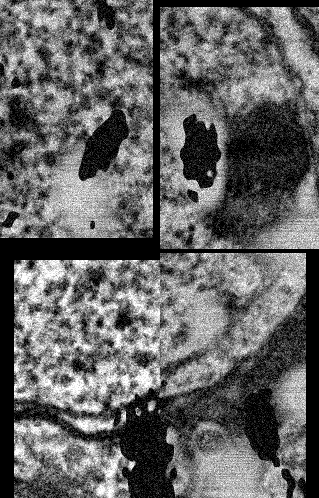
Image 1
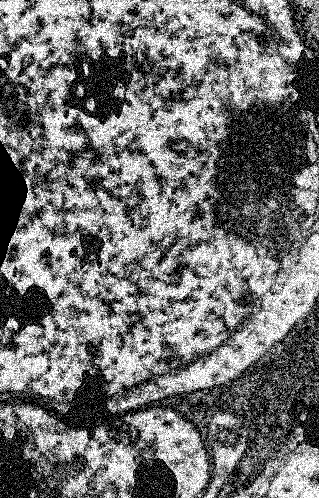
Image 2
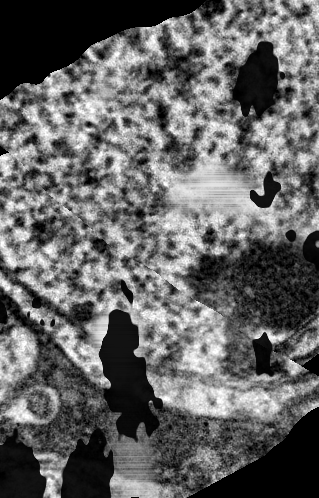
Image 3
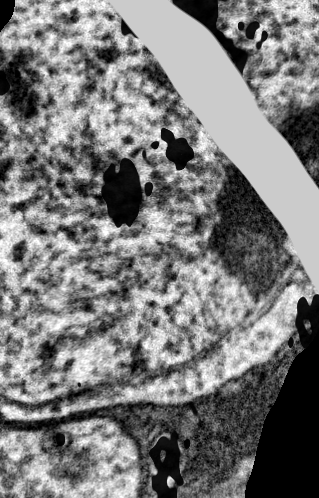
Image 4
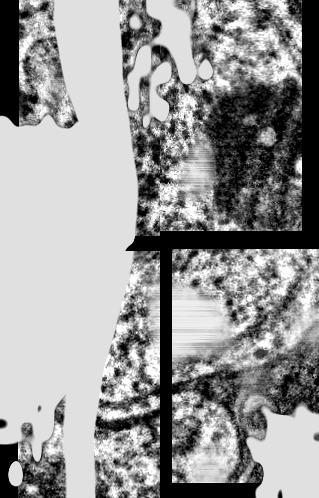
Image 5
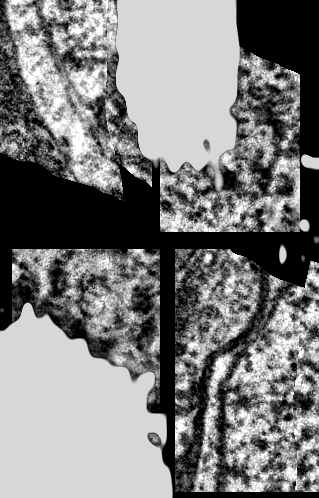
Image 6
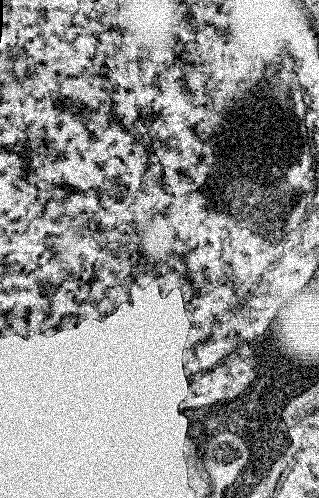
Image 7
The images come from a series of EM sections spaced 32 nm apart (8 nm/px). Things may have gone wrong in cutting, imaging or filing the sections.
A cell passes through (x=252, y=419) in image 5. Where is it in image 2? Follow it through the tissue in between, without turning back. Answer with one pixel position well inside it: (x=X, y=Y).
(x=227, y=437)

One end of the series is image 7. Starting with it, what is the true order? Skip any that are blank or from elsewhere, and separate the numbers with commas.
7, 3, 1, 6, 2, 4, 5

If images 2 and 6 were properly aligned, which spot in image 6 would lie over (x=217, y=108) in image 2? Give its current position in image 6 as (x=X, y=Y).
(x=114, y=336)

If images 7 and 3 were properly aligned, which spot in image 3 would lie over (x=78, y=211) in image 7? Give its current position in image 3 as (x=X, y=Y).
(x=146, y=137)

